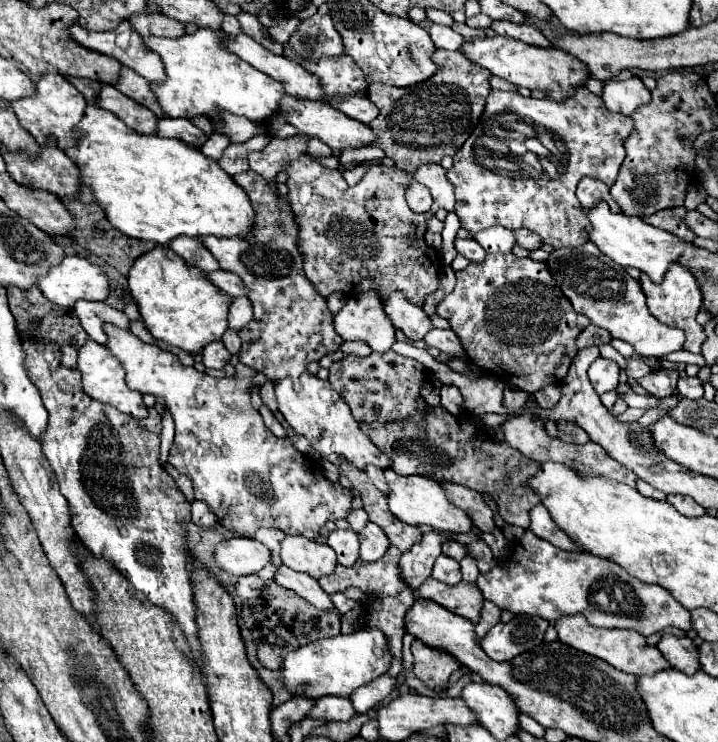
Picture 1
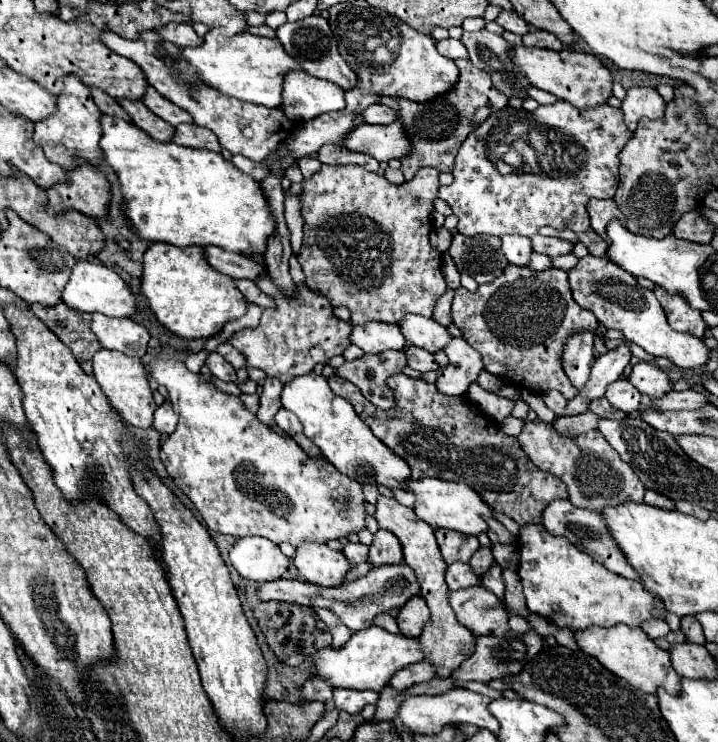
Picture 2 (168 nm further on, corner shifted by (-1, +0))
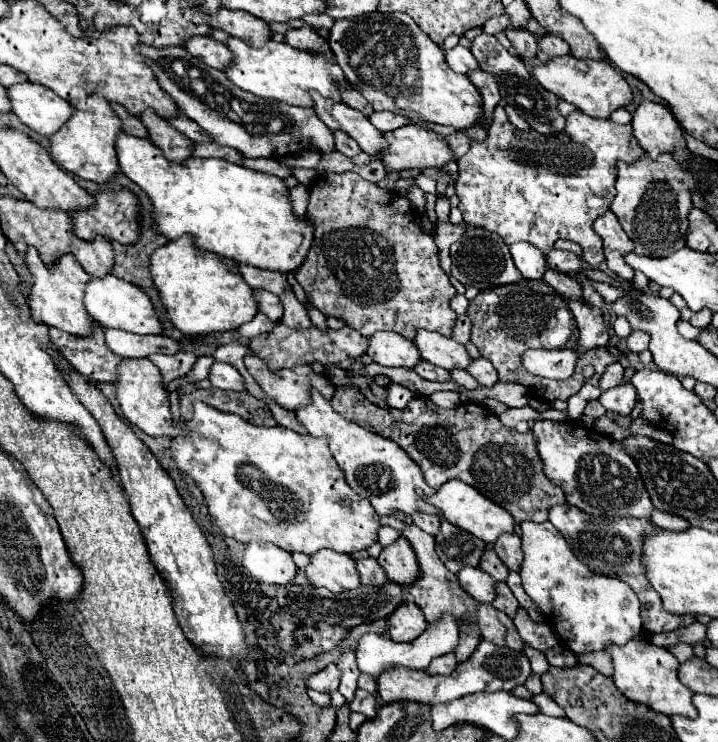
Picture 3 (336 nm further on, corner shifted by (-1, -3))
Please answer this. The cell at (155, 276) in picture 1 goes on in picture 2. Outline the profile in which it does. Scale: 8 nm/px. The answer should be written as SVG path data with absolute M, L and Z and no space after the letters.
M153 243L143 261L141 291L159 323L183 339L213 337L225 323L243 317L247 311L247 299L235 287L235 279L213 269L203 247L179 249L167 243Z

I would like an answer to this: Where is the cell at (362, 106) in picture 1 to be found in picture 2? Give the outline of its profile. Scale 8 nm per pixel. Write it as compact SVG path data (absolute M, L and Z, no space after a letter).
M381 103L367 107L363 111L363 117L371 125L387 125L387 123L393 123L397 119L397 115L393 113L393 109L389 109L387 105L381 105Z

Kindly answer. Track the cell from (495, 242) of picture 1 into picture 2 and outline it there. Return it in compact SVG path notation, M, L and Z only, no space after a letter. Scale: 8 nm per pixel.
M507 235L503 237L503 253L507 255L511 265L517 267L529 267L531 261L531 239L523 235Z

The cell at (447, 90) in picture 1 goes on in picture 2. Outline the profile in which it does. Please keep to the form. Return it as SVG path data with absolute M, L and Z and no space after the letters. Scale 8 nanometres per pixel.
M459 59L455 63L461 71L461 77L447 97L439 97L439 101L431 101L427 105L417 105L413 101L399 103L399 121L413 141L413 155L401 159L401 171L407 181L413 179L419 167L453 167L455 155L467 135L473 133L483 119L507 105L507 97L493 87L491 75L487 71L477 69L467 59Z

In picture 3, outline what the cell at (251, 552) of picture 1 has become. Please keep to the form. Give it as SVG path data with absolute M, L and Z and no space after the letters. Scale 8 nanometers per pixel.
M253 540L245 546L243 568L265 584L287 584L297 572L291 552L265 540Z

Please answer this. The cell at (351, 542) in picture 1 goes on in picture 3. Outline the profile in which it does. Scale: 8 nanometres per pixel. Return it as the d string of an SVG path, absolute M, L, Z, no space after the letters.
M367 556L367 558L361 558L355 562L357 566L357 572L361 576L361 584L375 584L375 586L381 586L383 580L387 580L383 568L377 564L375 558Z

